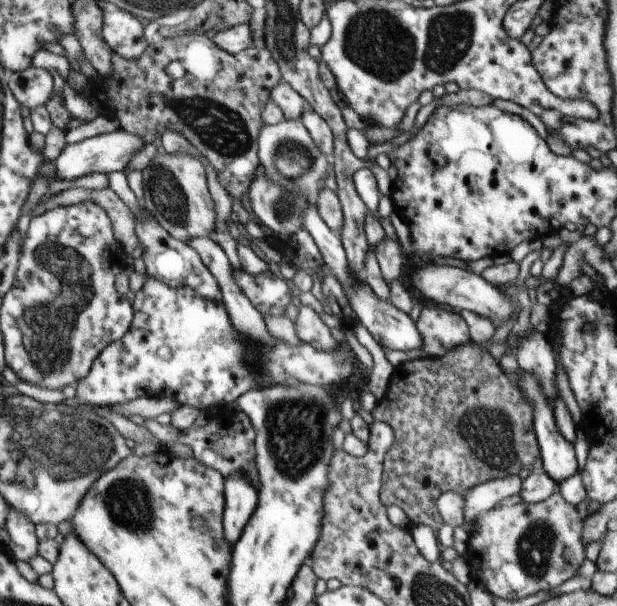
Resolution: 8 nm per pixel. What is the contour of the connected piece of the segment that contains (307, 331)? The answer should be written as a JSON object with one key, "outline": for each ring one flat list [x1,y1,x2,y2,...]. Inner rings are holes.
{"outline":[[300,306,294,325,298,339,303,343,310,343,318,351,332,351,340,347,331,335,330,327,320,319,320,315,312,307]]}

